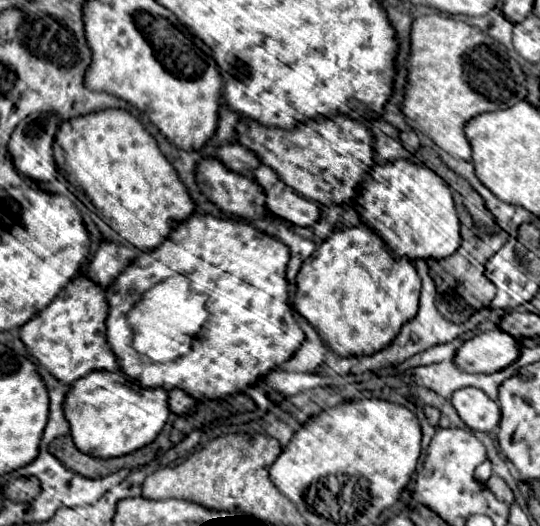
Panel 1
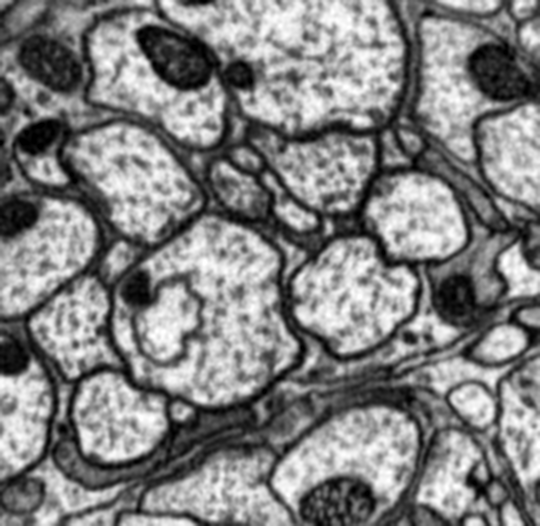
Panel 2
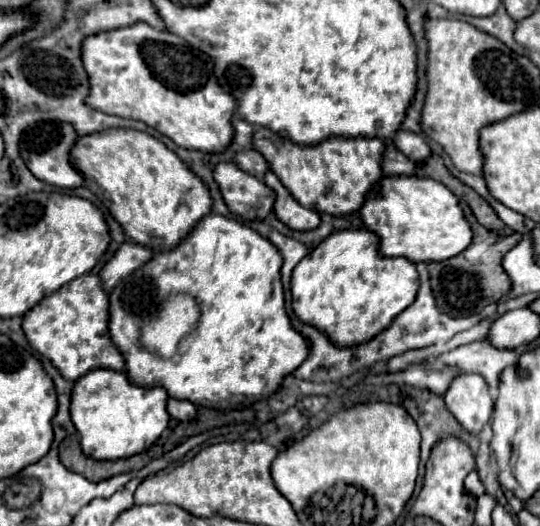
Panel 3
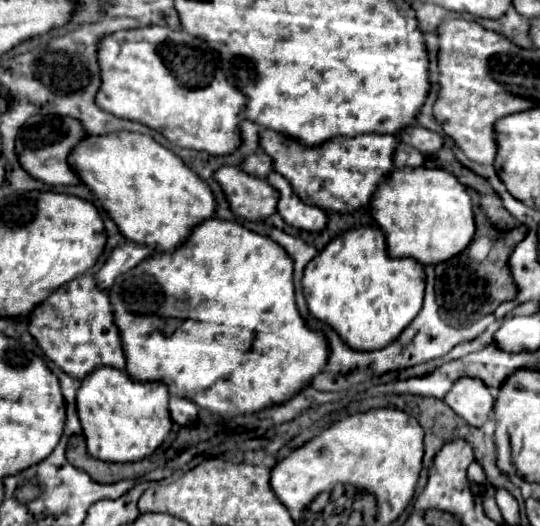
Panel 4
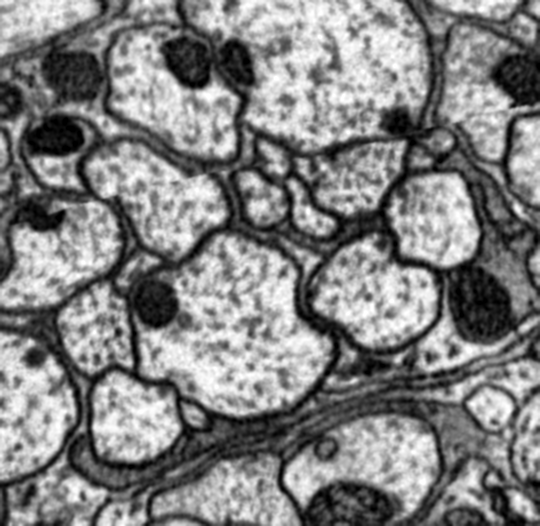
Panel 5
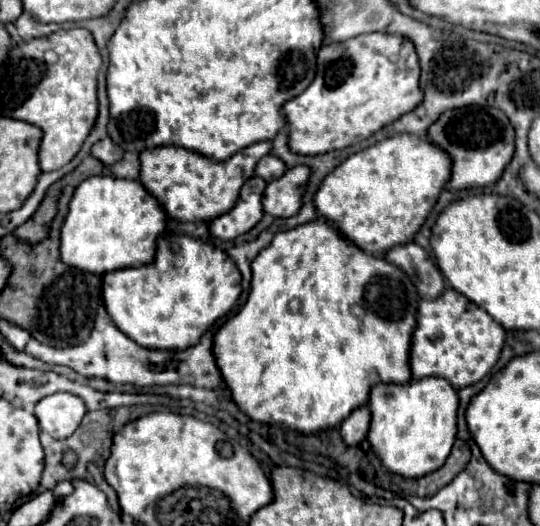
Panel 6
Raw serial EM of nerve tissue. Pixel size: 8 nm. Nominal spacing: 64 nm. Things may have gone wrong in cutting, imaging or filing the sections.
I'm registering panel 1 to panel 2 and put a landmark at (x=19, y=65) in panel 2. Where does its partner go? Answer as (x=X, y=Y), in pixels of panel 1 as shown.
(x=29, y=49)

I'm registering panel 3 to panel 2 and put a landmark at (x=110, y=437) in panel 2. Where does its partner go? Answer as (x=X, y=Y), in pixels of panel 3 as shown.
(x=109, y=432)

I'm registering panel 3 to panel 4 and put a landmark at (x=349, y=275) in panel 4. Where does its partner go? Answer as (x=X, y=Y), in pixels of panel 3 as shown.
(x=339, y=272)

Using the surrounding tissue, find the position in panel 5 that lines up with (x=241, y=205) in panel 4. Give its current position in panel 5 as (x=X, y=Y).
(x=250, y=210)

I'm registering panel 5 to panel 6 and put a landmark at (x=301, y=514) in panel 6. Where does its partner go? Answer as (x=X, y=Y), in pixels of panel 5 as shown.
(x=255, y=498)

